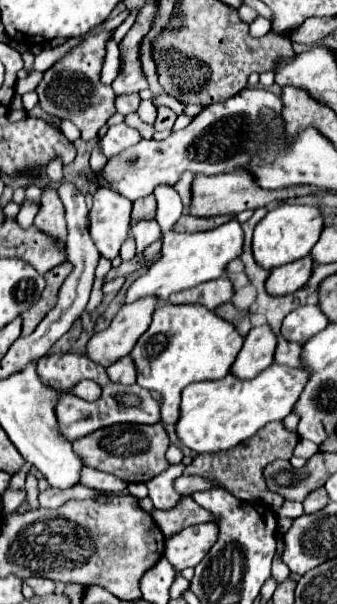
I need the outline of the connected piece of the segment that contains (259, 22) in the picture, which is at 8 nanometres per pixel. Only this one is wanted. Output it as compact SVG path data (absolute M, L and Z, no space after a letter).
M256 17L252 23L250 23L250 35L252 37L264 37L266 33L270 33L270 21L266 17Z

